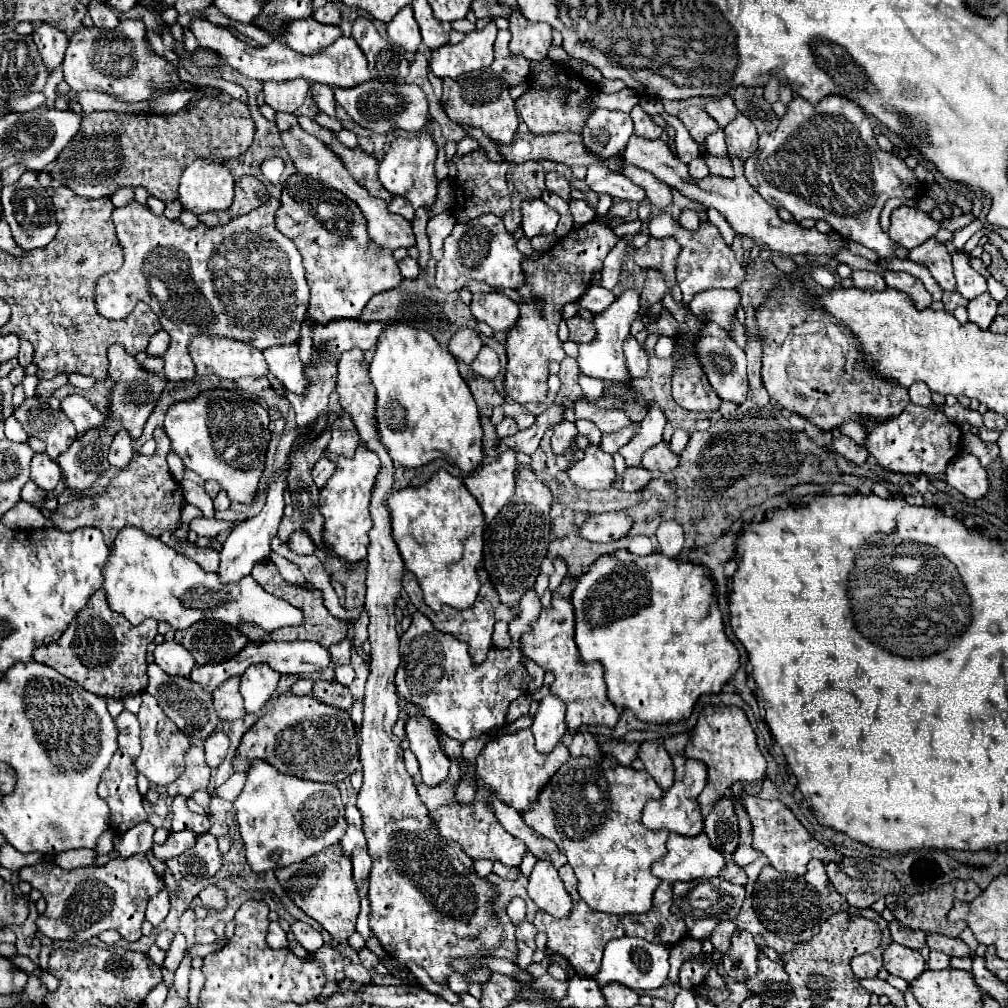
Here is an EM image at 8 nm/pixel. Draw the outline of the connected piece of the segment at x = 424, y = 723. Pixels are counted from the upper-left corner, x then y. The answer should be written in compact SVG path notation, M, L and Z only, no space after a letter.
M415 715L407 717L405 733L411 743L411 751L421 765L423 781L427 785L439 785L445 781L451 759L445 755L445 751L441 751L441 739L437 739L439 727L431 719Z

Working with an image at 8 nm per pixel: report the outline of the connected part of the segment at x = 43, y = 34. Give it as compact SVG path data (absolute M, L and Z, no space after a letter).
M41 23L33 33L33 41L39 49L39 55L45 63L45 67L49 67L53 71L63 63L65 49L69 45L69 39L65 33L61 33L59 29L55 29L47 23Z

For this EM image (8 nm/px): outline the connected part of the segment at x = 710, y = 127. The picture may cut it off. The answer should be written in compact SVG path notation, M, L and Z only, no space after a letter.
M687 107L677 117L683 121L683 125L697 143L703 143L705 137L717 129L717 123L701 107Z

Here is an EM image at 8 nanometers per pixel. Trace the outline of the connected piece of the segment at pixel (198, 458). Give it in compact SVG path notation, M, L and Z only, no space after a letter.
M209 389L201 395L173 403L169 411L165 413L165 433L171 441L171 449L181 457L187 469L195 471L203 481L215 479L221 483L221 487L227 491L231 501L239 503L251 503L259 485L259 479L263 475L265 467L265 453L271 439L269 433L269 415L267 409L261 407L255 401L239 399L235 393L229 393L227 389Z

